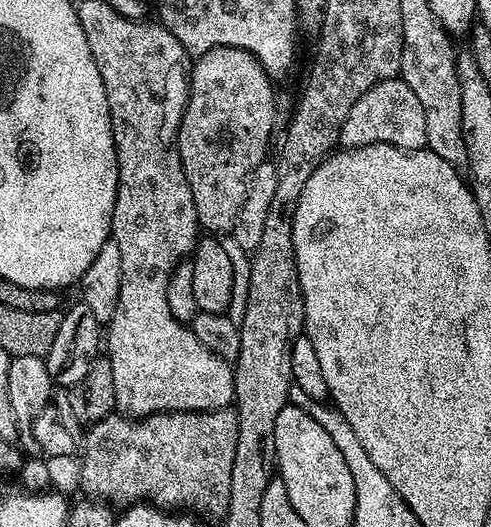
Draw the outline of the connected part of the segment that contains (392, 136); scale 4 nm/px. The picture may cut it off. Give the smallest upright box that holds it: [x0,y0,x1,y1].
[338,78,426,152]

